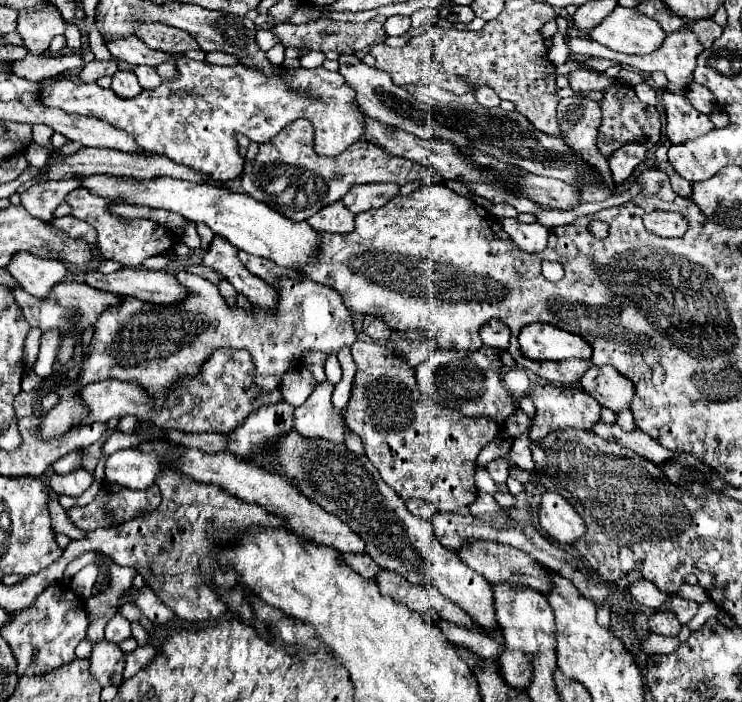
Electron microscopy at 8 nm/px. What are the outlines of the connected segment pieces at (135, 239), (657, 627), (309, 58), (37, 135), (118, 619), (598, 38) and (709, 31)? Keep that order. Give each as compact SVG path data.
M79 188L71 191L71 194L65 196L65 202L71 206L71 216L91 224L97 234L99 234L99 250L105 258L109 260L115 260L115 262L121 262L123 266L131 266L131 268L137 268L143 264L145 258L149 256L157 256L157 254L165 254L173 248L175 244L175 234L165 228L165 226L159 226L157 222L153 220L125 220L125 218L119 218L119 216L113 216L107 206L109 202L93 192L89 192L87 188Z
M655 612L649 618L649 630L661 636L677 636L681 630L681 624L669 612Z
M309 52L301 58L301 66L303 68L317 68L317 66L323 64L323 60L325 60L323 52Z
M44 124L33 125L33 141L53 150L53 146L49 144L51 136L53 136L53 130L49 130L49 126Z
M115 614L105 626L105 638L115 644L131 638L131 622L127 618L123 618L121 614Z
M617 6L589 32L589 38L617 52L651 54L665 40L665 32L653 18L639 10Z
M705 18L705 22L693 22L691 30L697 34L703 48L709 48L713 44L713 40L717 36L721 36L721 32L723 32L723 28L719 24L715 24L711 18Z

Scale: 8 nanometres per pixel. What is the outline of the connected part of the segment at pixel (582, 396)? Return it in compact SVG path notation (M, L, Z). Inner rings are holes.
M537 384L529 396L535 402L537 408L537 416L535 416L535 424L531 428L531 440L541 440L545 438L551 430L557 428L565 428L565 426L573 426L573 428L583 428L589 430L601 416L601 406L589 396L585 394L585 390L581 390L581 386L565 386L565 384Z

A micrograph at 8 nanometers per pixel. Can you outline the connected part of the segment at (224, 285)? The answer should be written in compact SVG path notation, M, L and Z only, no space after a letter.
M225 280L225 282L219 282L219 292L221 296L225 298L225 302L229 302L229 306L237 306L237 290Z

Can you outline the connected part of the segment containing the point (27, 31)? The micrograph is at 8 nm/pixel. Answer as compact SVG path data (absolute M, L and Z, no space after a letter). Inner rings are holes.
M45 4L45 10L21 10L17 32L25 36L25 46L31 54L39 54L50 46L56 35L65 33L66 26L60 11L51 4Z

